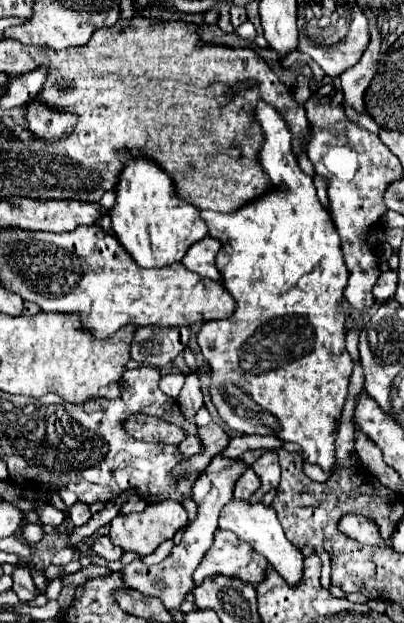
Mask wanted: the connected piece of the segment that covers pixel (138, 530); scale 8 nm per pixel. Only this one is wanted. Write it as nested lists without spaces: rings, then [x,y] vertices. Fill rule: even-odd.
[[[167,499],[161,503],[147,505],[141,513],[129,513],[129,515],[117,515],[111,521],[109,537],[117,547],[123,547],[125,551],[135,551],[139,555],[153,553],[165,539],[173,539],[173,535],[187,523],[187,511],[179,501]]]

